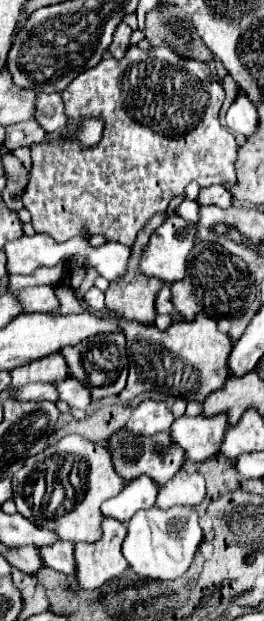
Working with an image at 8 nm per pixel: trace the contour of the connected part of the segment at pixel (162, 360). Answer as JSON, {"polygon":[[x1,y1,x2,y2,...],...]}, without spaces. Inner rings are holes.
{"polygon":[[198,314,192,322,176,320,166,332,160,332,156,326,124,320,122,332,126,336,130,362,128,384,120,392,122,402,130,402,144,392,160,392,174,398,184,398,188,402,204,404,210,394,224,388,230,376,228,356,234,342,228,334,222,334,216,320,206,314]]}

